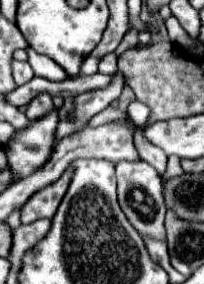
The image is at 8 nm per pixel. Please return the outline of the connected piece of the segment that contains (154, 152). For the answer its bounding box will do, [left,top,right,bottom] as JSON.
[134,128,166,174]

